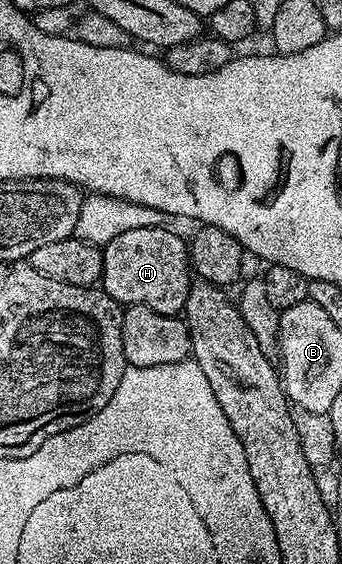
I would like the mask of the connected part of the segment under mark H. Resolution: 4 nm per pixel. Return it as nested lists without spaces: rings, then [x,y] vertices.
[[[137,227],[135,231],[122,231],[122,235],[116,236],[115,239],[110,239],[110,243],[103,246],[102,252],[104,258],[102,259],[102,275],[100,276],[99,284],[102,286],[104,292],[110,294],[121,307],[145,305],[154,311],[158,311],[162,315],[170,315],[171,317],[174,317],[183,314],[184,304],[188,298],[188,293],[191,291],[194,284],[194,274],[188,259],[188,247],[189,242],[185,240],[185,238],[174,235],[174,231],[166,231],[162,227]]]

